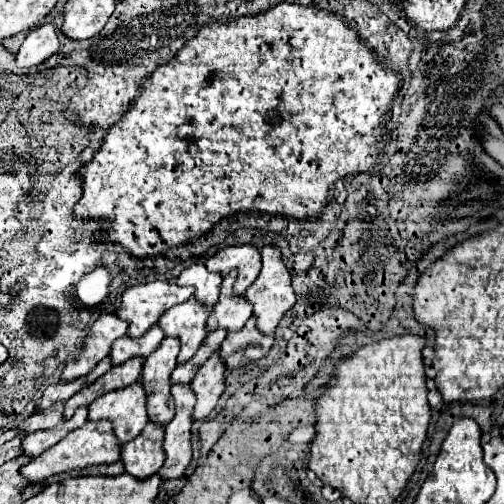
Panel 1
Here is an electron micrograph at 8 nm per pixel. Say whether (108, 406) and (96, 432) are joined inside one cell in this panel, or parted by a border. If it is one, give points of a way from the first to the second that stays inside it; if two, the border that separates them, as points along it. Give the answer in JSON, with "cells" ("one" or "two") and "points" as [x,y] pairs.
{"cells":"two","points":[[88,420],[94,422],[109,420],[112,423],[112,428],[115,437],[117,438],[117,442],[121,446]]}

